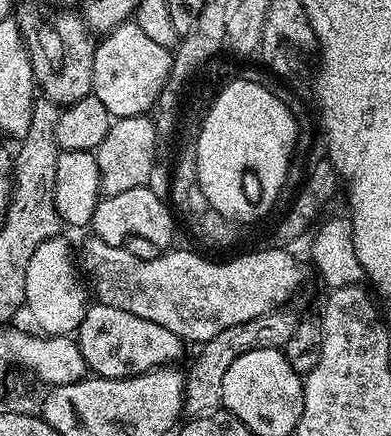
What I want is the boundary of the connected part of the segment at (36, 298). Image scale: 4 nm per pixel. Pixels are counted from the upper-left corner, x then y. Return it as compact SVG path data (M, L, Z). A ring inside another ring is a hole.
M58 235L46 240L35 249L25 277L25 304L42 334L55 336L70 336L78 332L81 321L89 306L89 293L80 275L76 260L73 261L71 249ZM83 282L83 285L81 283ZM88 295L88 299L87 299Z

